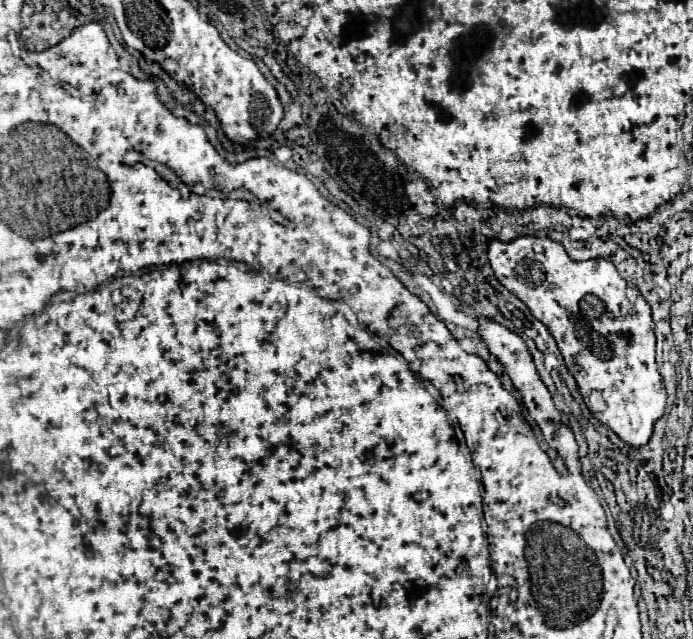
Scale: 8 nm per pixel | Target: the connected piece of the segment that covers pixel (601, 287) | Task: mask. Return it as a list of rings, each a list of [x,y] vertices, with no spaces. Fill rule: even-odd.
[[[517,237],[509,243],[493,239],[487,247],[489,263],[497,281],[515,293],[531,311],[535,319],[539,319],[555,337],[561,355],[575,377],[579,391],[585,399],[585,405],[611,431],[615,431],[625,443],[633,447],[643,447],[651,433],[655,421],[663,415],[667,393],[663,387],[663,379],[659,375],[655,363],[655,333],[651,321],[651,307],[643,299],[643,295],[635,287],[637,299],[631,301],[627,297],[629,283],[617,273],[615,265],[607,259],[587,259],[575,261],[571,259],[563,245],[551,241],[549,237]],[[537,263],[543,267],[543,277],[537,277]]]

